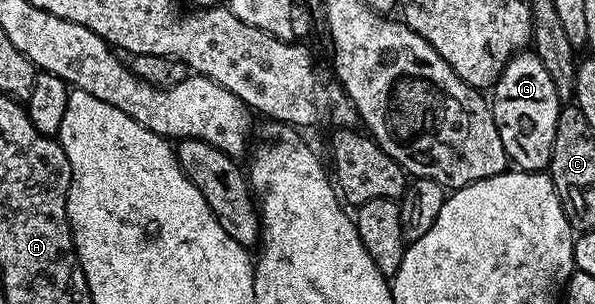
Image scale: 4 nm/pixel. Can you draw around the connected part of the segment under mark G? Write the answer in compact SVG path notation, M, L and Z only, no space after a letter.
M532 51L515 53L509 63L502 69L497 81L492 86L492 108L496 131L500 131L500 143L504 143L504 151L511 162L514 161L519 170L536 173L545 170L550 164L552 155L552 139L556 137L556 119L560 102L558 92L552 83L552 75L544 71L544 63Z

